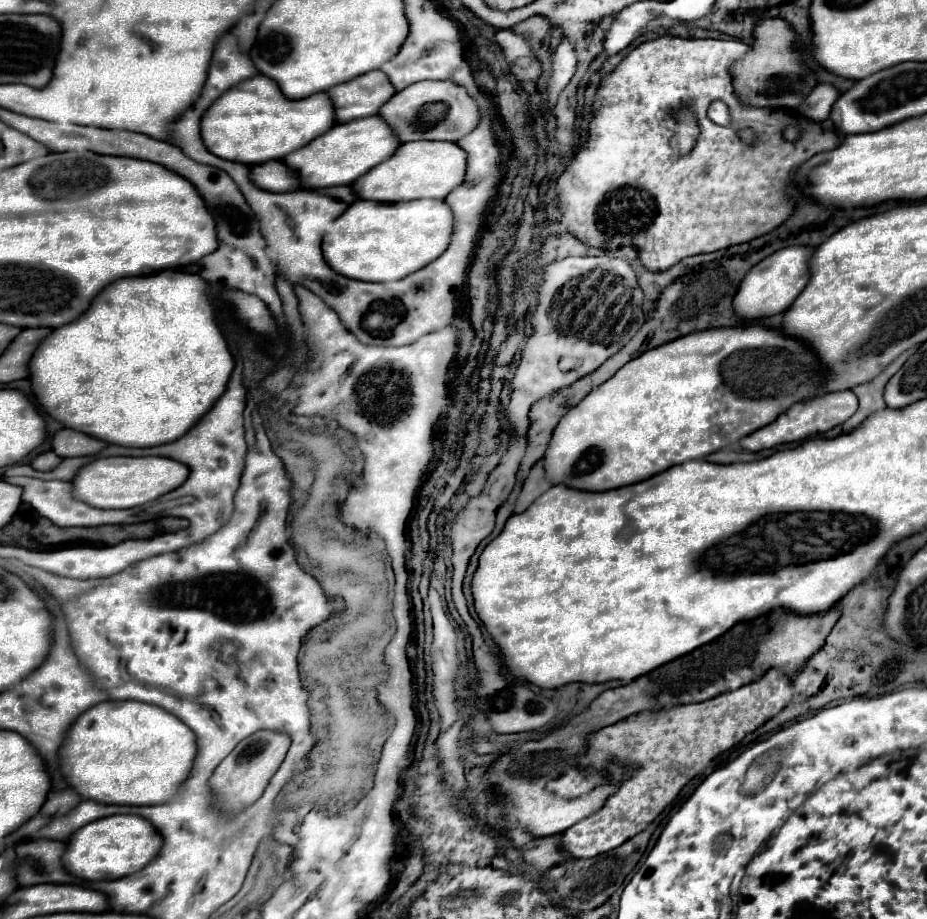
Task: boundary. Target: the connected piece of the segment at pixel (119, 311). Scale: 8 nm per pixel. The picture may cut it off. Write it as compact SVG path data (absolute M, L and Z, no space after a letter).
M161 271L155 275L147 275L147 277L125 277L125 279L111 283L109 287L105 287L95 297L95 301L87 309L87 313L83 313L79 319L75 319L75 323L53 329L53 333L39 343L39 347L33 355L31 375L29 375L37 401L53 419L61 421L65 427L83 431L87 435L93 435L93 437L113 443L113 445L155 447L155 445L165 445L165 443L171 443L171 441L183 437L215 405L219 395L223 395L223 391L227 389L231 371L233 371L233 357L229 353L229 347L225 345L225 337L221 335L221 331L215 323L215 313L213 313L209 295L225 295L225 303L239 305L239 323L246 323L250 328L259 332L259 335L263 335L265 339L273 339L277 335L277 323L271 319L271 315L267 315L267 307L263 307L263 303L259 303L259 299L255 299L255 295L243 295L243 291L227 291L223 287L211 287L203 277L191 275L185 271Z

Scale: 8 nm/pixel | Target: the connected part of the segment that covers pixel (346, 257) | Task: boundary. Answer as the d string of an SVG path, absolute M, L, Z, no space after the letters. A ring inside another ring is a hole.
M359 199L359 203L351 203L343 215L339 215L329 231L323 235L323 255L327 245L327 263L343 277L351 277L357 281L397 281L403 279L419 267L431 263L447 251L447 239L451 239L451 209L443 203L443 199L415 199L411 203L367 203Z

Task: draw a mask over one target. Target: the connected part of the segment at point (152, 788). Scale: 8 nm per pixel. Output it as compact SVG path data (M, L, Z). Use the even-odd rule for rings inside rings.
M103 701L87 709L67 731L61 745L61 773L73 789L97 803L107 805L159 805L171 801L191 775L197 755L195 733L175 715L141 701Z

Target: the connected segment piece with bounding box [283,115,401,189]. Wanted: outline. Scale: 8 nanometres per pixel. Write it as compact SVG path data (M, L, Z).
M375 115L349 123L337 123L333 129L329 129L303 149L287 155L283 161L293 171L299 171L297 175L303 187L325 189L355 183L359 175L365 175L367 171L371 171L371 167L383 163L383 159L389 159L399 149L399 145L401 141L395 131L387 125L385 119Z

